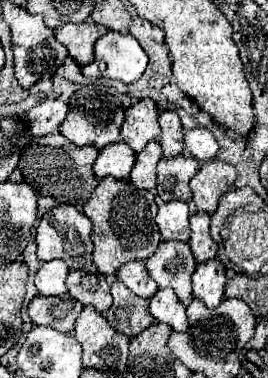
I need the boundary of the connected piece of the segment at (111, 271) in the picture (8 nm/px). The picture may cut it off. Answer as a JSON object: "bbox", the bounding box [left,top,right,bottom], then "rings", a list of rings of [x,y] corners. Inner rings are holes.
{"bbox":[84,176,160,276],"rings":[[[112,176],[102,178],[90,200],[84,204],[84,214],[92,220],[92,262],[104,276],[114,276],[116,270],[130,260],[146,260],[160,244],[160,232],[156,224],[156,200],[150,190],[138,190],[128,180],[116,180]]]}

